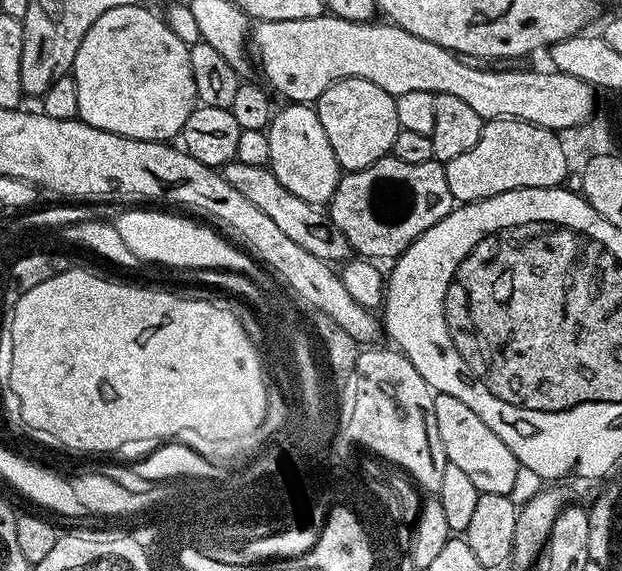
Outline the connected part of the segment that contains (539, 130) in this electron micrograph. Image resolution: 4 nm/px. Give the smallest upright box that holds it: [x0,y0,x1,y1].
[443,118,570,204]

